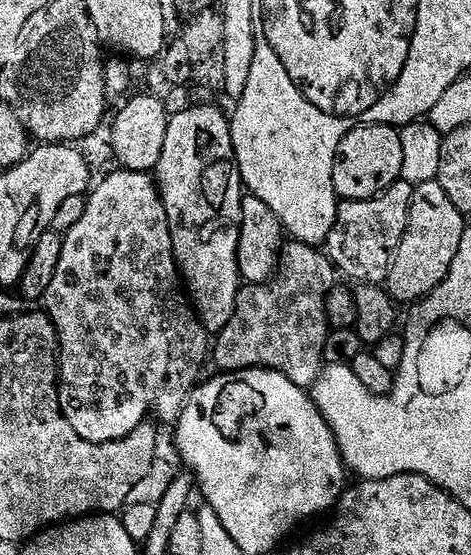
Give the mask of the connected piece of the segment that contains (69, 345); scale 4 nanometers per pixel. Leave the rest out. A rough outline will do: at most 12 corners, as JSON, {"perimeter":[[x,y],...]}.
{"perimeter":[[116,168],[42,299],[60,407],[117,442],[210,358],[155,177]]}

